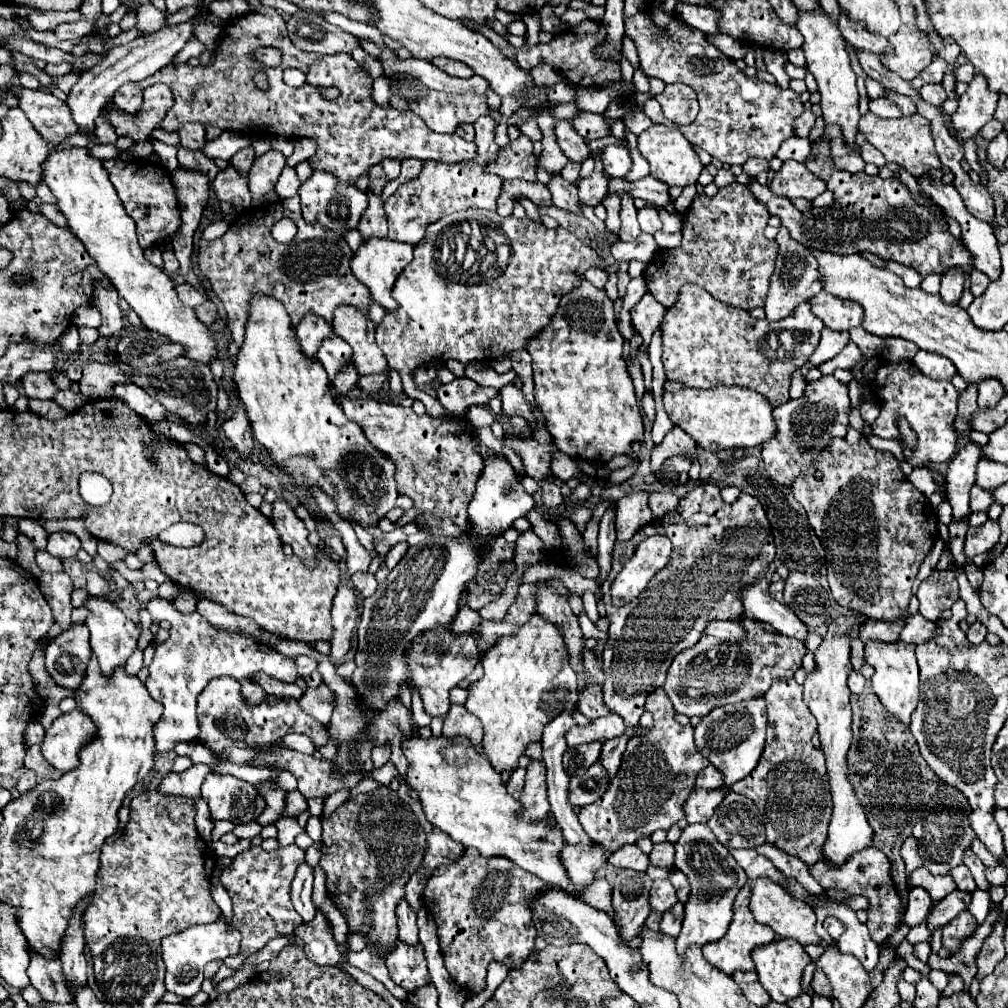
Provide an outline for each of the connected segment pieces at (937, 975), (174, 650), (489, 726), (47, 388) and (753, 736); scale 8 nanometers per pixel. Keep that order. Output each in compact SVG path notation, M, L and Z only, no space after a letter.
M931 970L928 979L940 992L946 988L949 982L947 973L942 970Z
M153 596L147 602L147 610L155 620L171 622L171 638L157 646L151 666L148 667L149 675L146 687L149 694L157 702L165 706L163 716L155 722L153 738L155 738L155 754L171 752L177 742L197 740L199 724L197 724L197 696L209 684L209 680L219 676L235 676L241 682L243 696L247 702L257 706L265 700L265 692L249 680L255 672L265 672L281 682L295 682L299 678L295 656L285 656L271 648L269 644L261 642L257 636L249 636L247 632L235 628L219 628L207 622L197 610L185 614L173 606L175 598L161 598Z
M533 614L527 624L515 628L513 634L499 638L499 642L481 656L481 664L485 674L471 684L465 708L483 724L483 748L493 768L497 772L513 770L527 744L541 740L543 728L557 714L577 704L577 674L569 666L563 630L551 626L551 622L539 618L539 614Z
M31 372L31 374L25 374L21 378L21 384L23 384L23 392L27 398L39 398L39 400L49 400L53 398L59 388L53 384L51 376L45 374L45 372Z
M753 698L749 702L715 708L701 720L701 724L695 726L695 742L699 746L699 752L725 774L723 788L729 788L737 780L745 778L757 766L765 746L765 726L767 712L763 698Z

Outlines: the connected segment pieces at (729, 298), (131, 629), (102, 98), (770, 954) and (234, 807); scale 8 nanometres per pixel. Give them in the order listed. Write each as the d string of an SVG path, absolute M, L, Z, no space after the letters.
M733 182L725 188L719 188L719 192L713 198L709 198L705 194L697 194L693 204L689 206L689 210L683 216L681 246L657 250L655 256L651 258L651 262L647 264L647 268L643 272L643 278L647 282L647 290L665 308L671 308L671 304L675 304L675 296L677 296L679 288L689 282L703 286L713 298L717 298L729 306L735 306L741 310L763 308L763 302L767 298L767 290L769 290L769 280L775 270L777 250L779 250L777 242L767 240L763 234L769 216L771 214L767 210L767 206L763 202L759 202L751 194L751 190L739 182Z
M87 598L85 606L89 608L89 618L87 618L87 628L91 632L91 648L97 654L99 666L103 668L103 674L109 676L111 670L115 666L123 666L127 662L127 658L133 654L133 650L137 648L141 630L135 622L131 622L119 608L115 608L115 604L111 604L109 600L101 600L101 598Z
M185 22L185 24L173 26L173 28L163 28L163 30L157 30L155 34L147 34L147 36L135 38L127 44L117 44L115 48L111 48L97 66L93 66L89 72L83 72L79 76L79 82L73 86L69 100L67 100L67 104L71 106L73 122L77 122L77 126L79 126L79 130L83 130L83 134L73 134L71 138L67 138L67 142L61 142L61 146L55 146L55 150L65 150L71 146L89 148L91 138L87 138L87 130L95 130L95 118L101 114L103 106L113 98L113 92L125 82L139 82L139 80L155 74L163 66L171 64L171 60L177 56L177 52L185 46L185 42L191 36L193 36L193 26L191 26L191 22Z
M793 938L773 940L771 944L757 946L751 952L759 982L769 992L771 1000L785 1004L801 994L801 974L811 962L805 948Z
M210 773L201 785L201 796L209 804L213 820L237 820L249 824L255 820L255 786L229 774Z

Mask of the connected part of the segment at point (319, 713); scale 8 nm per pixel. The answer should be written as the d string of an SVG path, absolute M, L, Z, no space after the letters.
M321 684L317 688L307 688L299 704L307 714L317 718L321 724L329 724L335 704L335 694L331 694L331 688L327 684Z

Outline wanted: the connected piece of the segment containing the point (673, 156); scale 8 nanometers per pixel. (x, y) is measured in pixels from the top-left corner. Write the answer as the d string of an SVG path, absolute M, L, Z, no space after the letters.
M653 124L643 134L639 134L637 148L645 156L645 160L649 162L651 176L661 180L661 182L665 182L667 186L681 186L681 188L685 188L689 184L695 184L699 174L701 174L701 170L703 170L703 164L699 162L699 156L695 154L695 150L687 142L687 138L683 138L679 128Z

